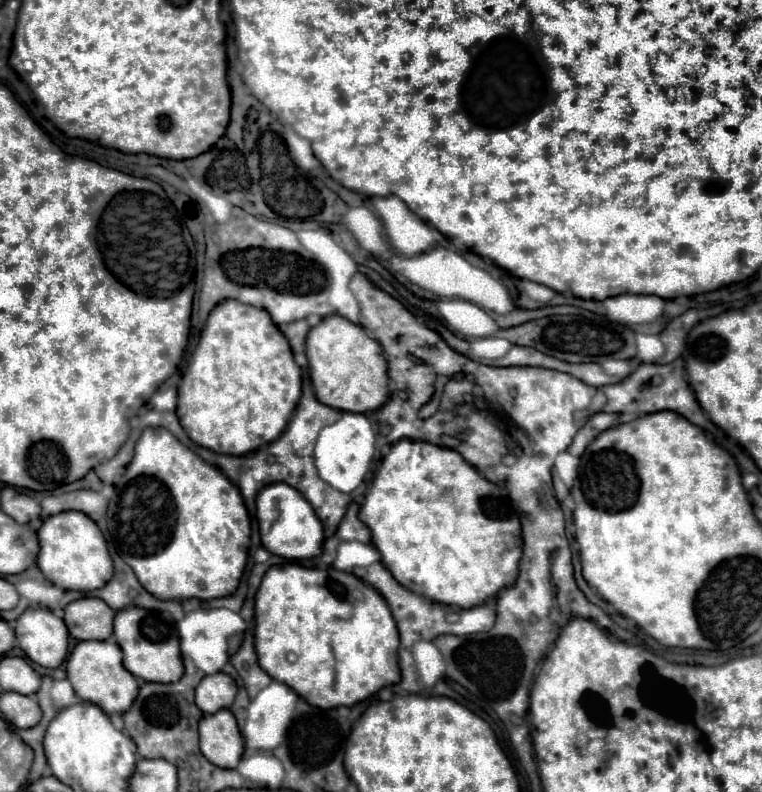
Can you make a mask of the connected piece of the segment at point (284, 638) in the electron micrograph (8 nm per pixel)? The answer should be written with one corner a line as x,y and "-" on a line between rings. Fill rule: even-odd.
295,563
271,567
257,593
255,593
255,621
259,617
259,665
275,681
281,681
295,689
309,705
319,709
333,707
351,707
367,697
375,695
387,685
395,685
399,675
397,665
397,647
399,631
383,595
371,589
353,573
339,569
313,569
301,567
-
289,655
295,655
295,661
289,661

